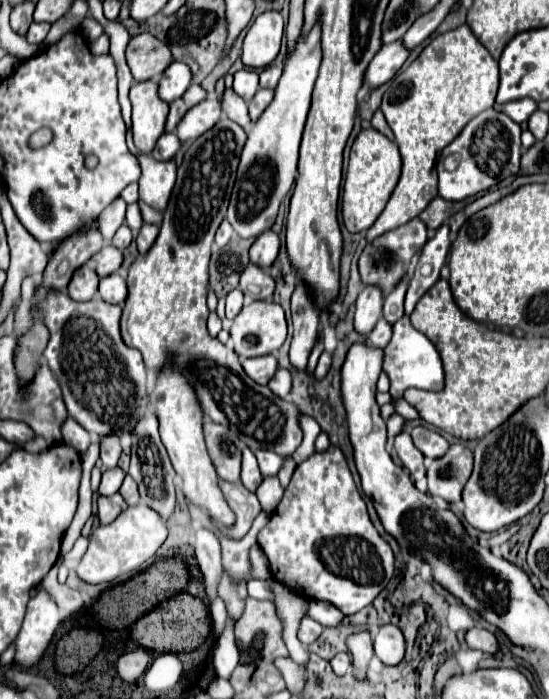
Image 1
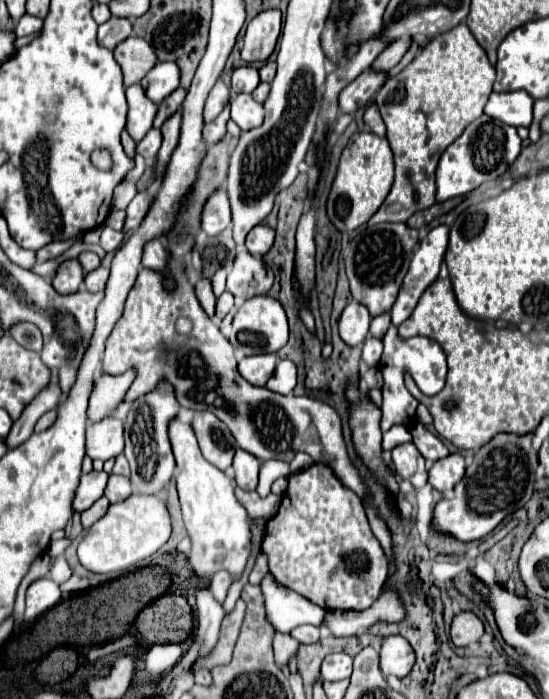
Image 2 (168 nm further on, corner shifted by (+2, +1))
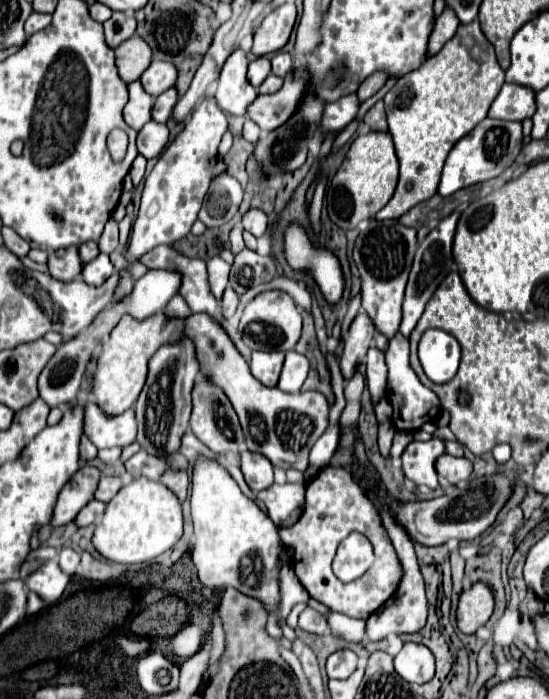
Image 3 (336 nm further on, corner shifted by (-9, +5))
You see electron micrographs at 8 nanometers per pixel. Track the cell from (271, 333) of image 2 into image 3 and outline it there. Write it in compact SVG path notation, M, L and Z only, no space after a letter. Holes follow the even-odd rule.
M283 291L259 293L243 311L239 331L247 347L255 351L291 351L301 337L301 313L297 303Z

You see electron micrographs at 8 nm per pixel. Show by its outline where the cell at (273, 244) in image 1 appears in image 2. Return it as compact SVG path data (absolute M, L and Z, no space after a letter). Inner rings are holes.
M256 225L256 229L252 229L252 233L248 233L246 237L246 247L252 255L262 257L274 243L274 229L270 229L268 225Z

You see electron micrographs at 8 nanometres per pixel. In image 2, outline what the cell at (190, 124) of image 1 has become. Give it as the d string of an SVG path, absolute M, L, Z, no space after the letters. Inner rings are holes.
M220 77L220 81L216 81L216 85L212 87L212 91L210 91L208 99L206 99L204 121L206 121L206 123L214 121L214 119L222 113L222 109L228 105L228 101L230 101L230 87L228 87L228 83Z

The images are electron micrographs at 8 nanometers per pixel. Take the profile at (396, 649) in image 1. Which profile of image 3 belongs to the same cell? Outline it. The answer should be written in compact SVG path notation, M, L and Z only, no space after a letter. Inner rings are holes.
M405 643L395 657L395 671L409 683L427 683L435 673L433 653L419 643Z

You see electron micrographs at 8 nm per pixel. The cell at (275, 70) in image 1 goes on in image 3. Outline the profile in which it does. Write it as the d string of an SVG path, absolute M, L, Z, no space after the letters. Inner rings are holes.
M277 53L271 59L271 67L273 67L273 75L285 77L291 71L291 55L289 53Z

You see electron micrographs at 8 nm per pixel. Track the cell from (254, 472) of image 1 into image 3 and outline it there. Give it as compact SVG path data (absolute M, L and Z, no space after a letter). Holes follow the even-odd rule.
M249 449L243 451L241 453L241 471L253 493L271 487L273 483L273 465L261 453L253 453Z

